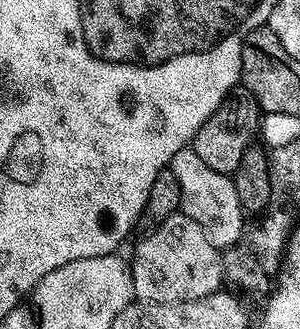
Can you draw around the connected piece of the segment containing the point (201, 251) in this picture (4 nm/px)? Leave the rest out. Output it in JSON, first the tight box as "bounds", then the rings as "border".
{"bounds":[132,216,223,304],"border":[[[169,216],[153,232],[143,235],[132,257],[134,295],[157,304],[180,304],[186,300],[202,300],[223,287],[222,256],[208,242],[204,230],[192,218]]]}

